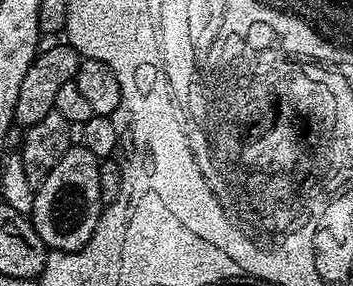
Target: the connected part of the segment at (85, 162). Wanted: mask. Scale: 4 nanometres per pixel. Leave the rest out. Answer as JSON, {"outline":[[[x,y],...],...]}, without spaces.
{"outline":[[[71,146],[63,158],[59,158],[51,174],[47,174],[45,181],[36,185],[31,219],[39,238],[43,238],[46,249],[54,252],[78,252],[91,238],[91,234],[95,234],[95,226],[103,220],[100,166],[101,160],[91,150]]]}

